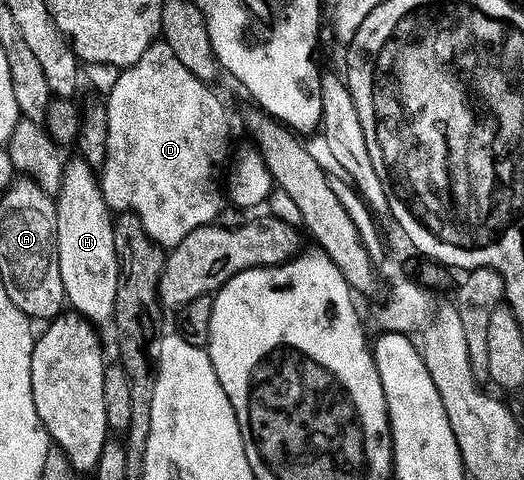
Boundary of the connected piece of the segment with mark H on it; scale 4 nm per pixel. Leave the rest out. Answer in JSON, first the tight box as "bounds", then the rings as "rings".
{"bounds":[56,160,119,326],"rings":[[[69,160],[65,165],[62,190],[56,196],[57,205],[57,245],[59,246],[59,270],[63,274],[65,299],[68,307],[76,315],[84,316],[90,324],[102,326],[113,320],[115,298],[119,290],[119,262],[115,254],[115,223],[114,213],[111,211],[105,196],[101,193],[98,173],[85,160]]]}

